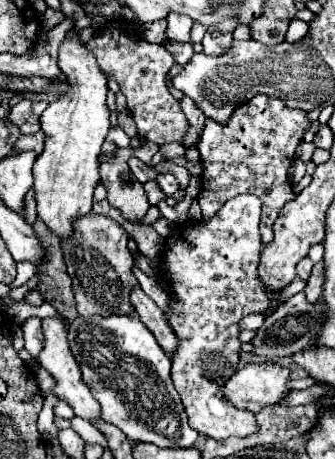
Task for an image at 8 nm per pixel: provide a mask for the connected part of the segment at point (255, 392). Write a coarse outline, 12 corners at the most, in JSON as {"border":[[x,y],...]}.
{"border":[[248,364],[222,386],[222,398],[252,412],[278,404],[290,370]]}

